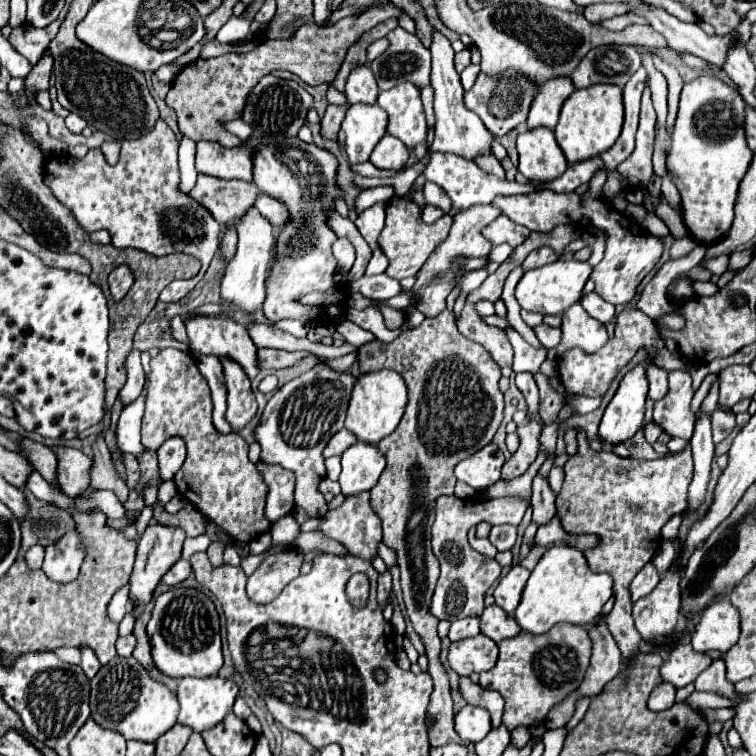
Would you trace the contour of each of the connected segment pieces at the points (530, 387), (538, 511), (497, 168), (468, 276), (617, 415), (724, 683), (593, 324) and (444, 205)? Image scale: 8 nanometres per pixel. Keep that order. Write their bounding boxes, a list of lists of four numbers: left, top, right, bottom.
[[515,373,539,421],[531,473,555,525],[473,155,505,177],[457,267,489,293],[599,357,651,447],[695,659,739,697],[547,303,605,360],[423,181,451,213]]

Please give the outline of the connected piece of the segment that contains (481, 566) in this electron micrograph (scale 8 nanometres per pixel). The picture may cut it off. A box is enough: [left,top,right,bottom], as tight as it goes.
[431,495,529,621]

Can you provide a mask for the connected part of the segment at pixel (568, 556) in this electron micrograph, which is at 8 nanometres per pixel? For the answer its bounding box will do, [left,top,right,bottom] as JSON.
[515,545,611,633]

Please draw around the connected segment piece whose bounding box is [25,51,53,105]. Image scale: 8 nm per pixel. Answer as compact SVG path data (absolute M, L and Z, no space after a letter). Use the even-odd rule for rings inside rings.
M45 51L45 55L39 59L39 63L33 67L33 71L29 73L29 77L27 77L27 81L25 81L29 105L35 105L33 93L37 93L37 91L41 91L41 89L49 89L51 67L53 67L53 55L51 55L51 51Z

